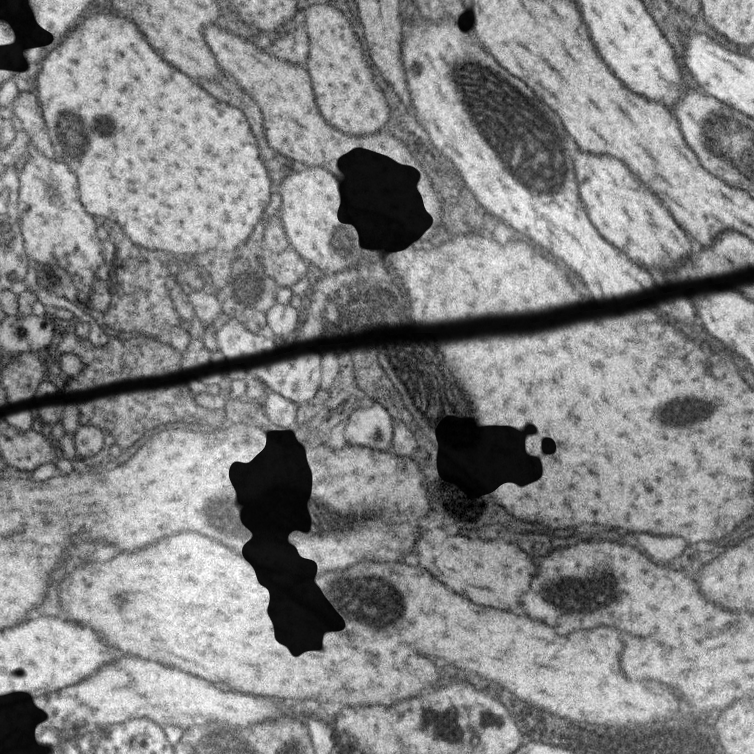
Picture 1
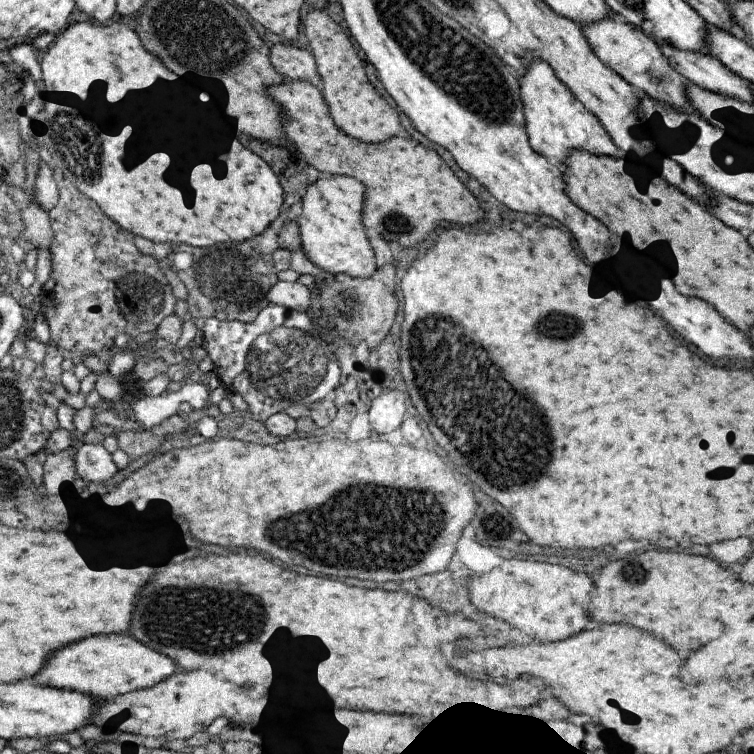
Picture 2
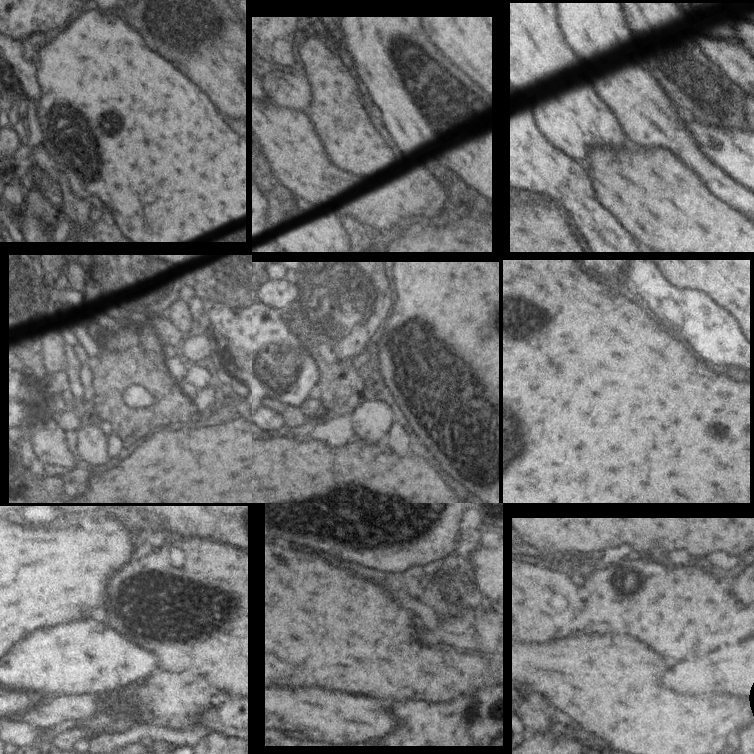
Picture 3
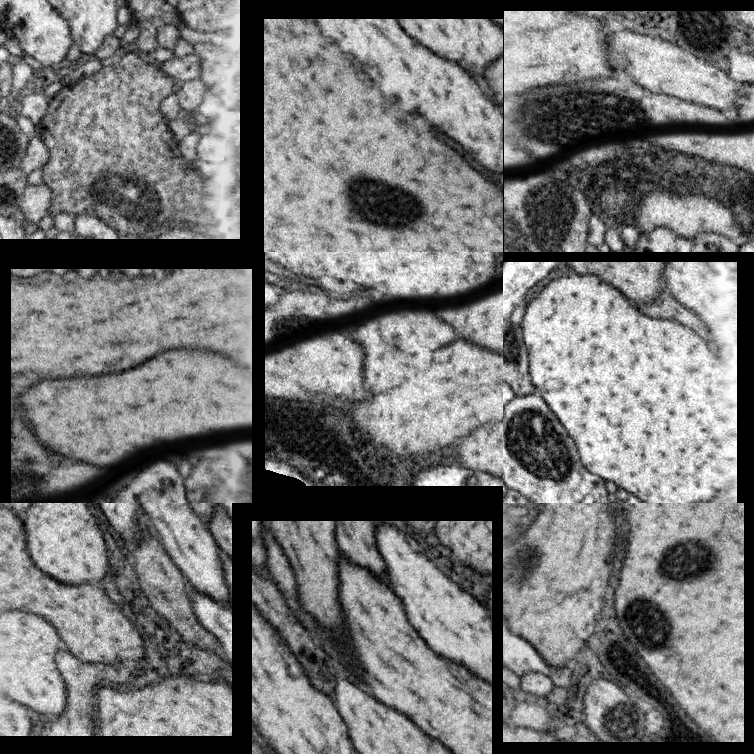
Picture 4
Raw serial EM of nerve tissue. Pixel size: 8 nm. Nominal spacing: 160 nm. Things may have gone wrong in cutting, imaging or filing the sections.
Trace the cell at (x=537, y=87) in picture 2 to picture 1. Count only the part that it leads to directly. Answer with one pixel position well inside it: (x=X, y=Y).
(x=619, y=207)

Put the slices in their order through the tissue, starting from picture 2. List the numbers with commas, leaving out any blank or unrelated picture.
2, 3, 1, 4

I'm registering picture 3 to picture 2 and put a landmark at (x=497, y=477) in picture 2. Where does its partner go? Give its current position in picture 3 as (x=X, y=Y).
(x=489, y=477)

